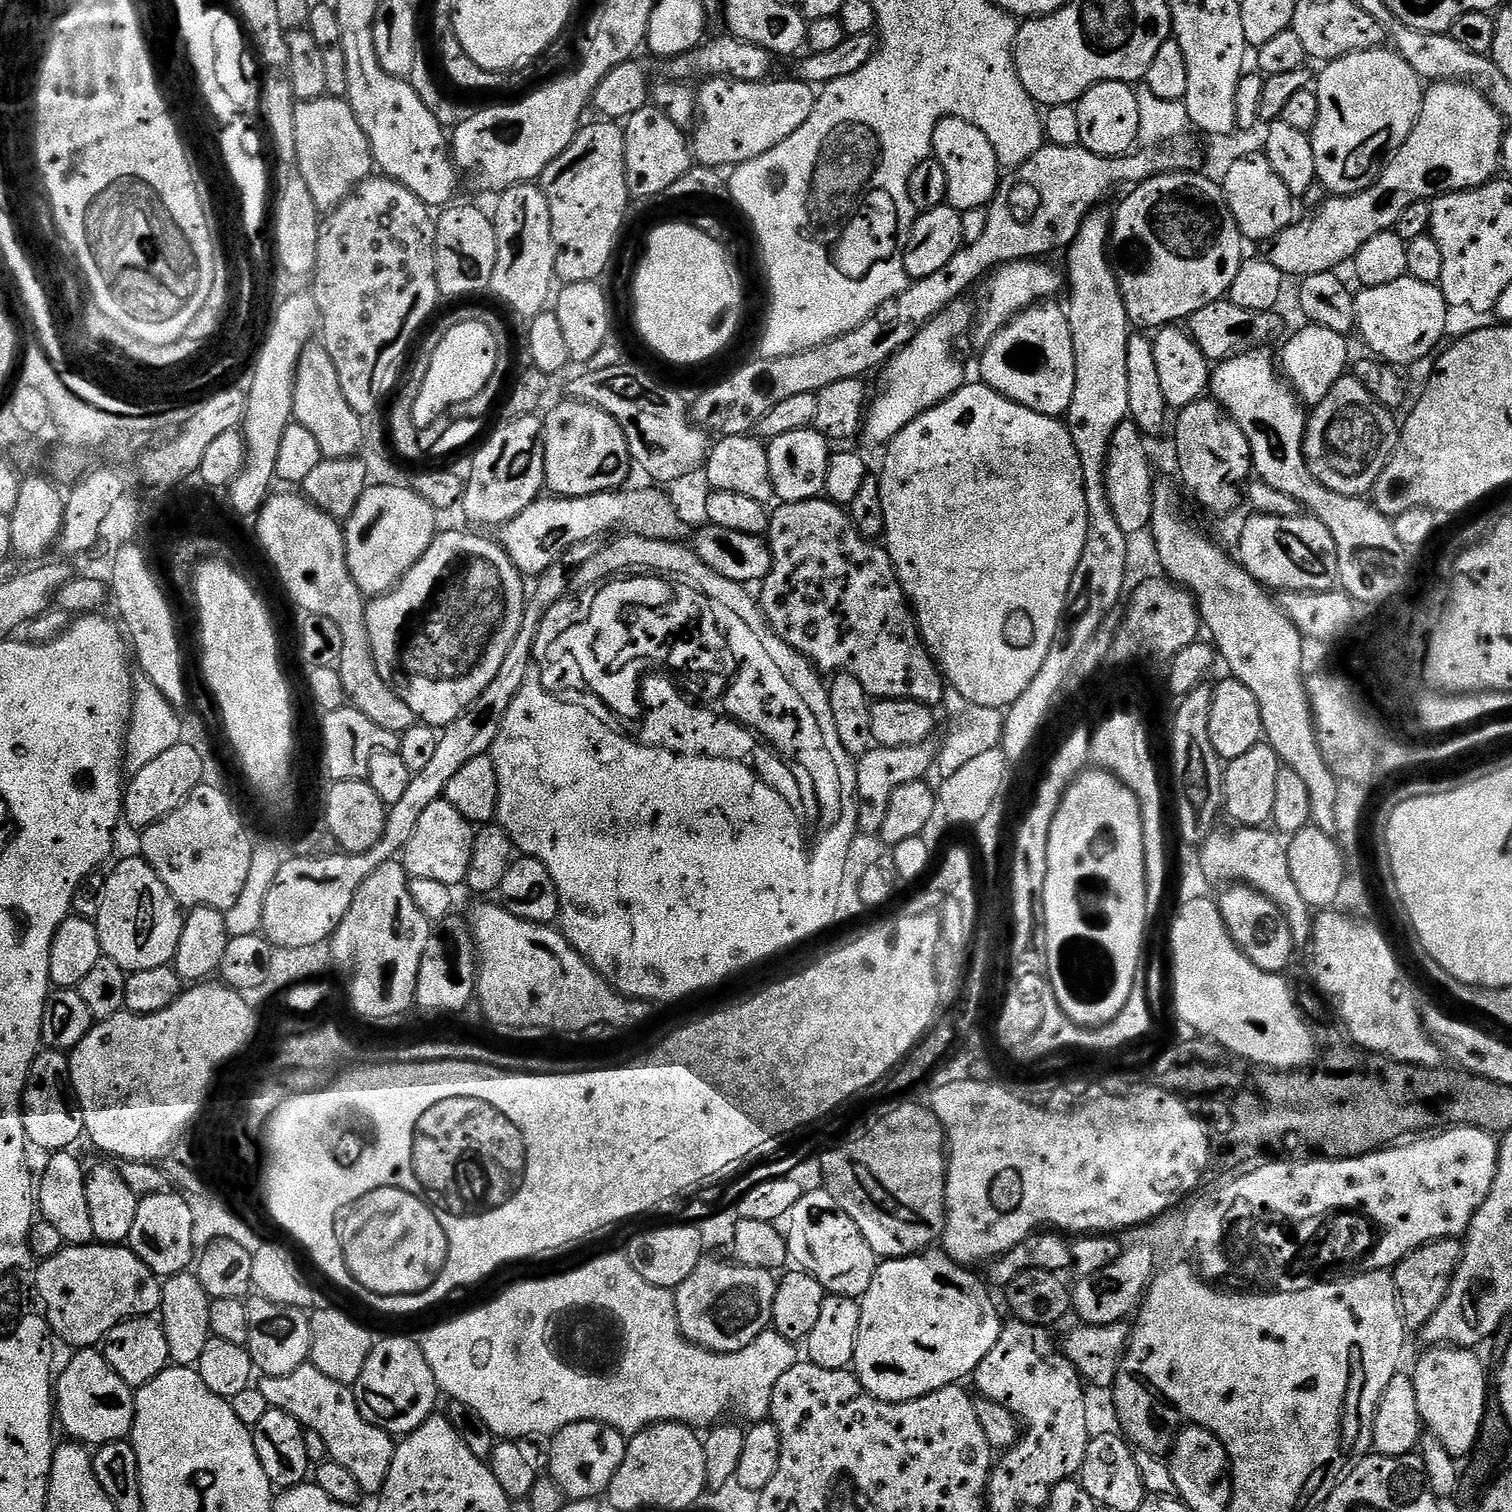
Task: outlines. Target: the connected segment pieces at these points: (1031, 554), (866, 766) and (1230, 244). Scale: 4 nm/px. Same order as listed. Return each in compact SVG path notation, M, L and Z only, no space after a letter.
M983 382L965 383L953 396L947 396L941 404L936 404L930 410L926 410L914 422L910 422L897 434L890 443L886 445L888 452L884 456L884 469L878 472L880 480L880 490L882 498L882 514L885 515L885 526L883 539L886 541L886 547L892 564L896 568L896 577L900 580L900 585L904 588L904 594L908 598L908 603L916 617L916 623L920 629L920 635L924 642L924 647L932 653L932 659L936 661L945 681L949 685L957 688L958 693L962 694L970 702L976 703L982 707L994 707L1001 710L1007 709L1034 682L1034 674L1042 670L1042 662L1046 662L1046 654L1054 642L1057 632L1060 631L1060 625L1064 618L1064 603L1068 601L1068 591L1070 582L1078 570L1078 562L1082 558L1082 550L1086 546L1086 530L1088 529L1088 511L1086 510L1086 494L1084 493L1084 483L1082 482L1082 462L1078 458L1078 450L1070 438L1067 427L1057 417L1043 416L1034 410L1026 410L1026 406L1018 406L1013 400L1007 400L1002 394L998 394L994 389L988 387Z
M925 742L918 746L898 746L897 748L882 748L873 746L869 752L859 757L855 761L857 774L857 826L861 833L872 832L879 833L882 822L886 822L886 810L888 809L888 799L894 794L894 790L898 790L898 786L906 786L915 780L924 780L927 772L934 764L934 748L931 743Z
M1196 170L1163 172L1161 176L1143 180L1129 191L1132 193L1121 202L1120 209L1115 209L1110 259L1133 329L1166 328L1187 321L1204 306L1225 299L1246 259L1246 241L1230 214L1223 187L1211 181L1207 174L1200 174Z

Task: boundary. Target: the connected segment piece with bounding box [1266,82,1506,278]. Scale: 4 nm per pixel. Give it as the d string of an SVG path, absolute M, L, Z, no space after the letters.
M1436 82L1431 85L1425 91L1424 101L1420 107L1420 113L1416 119L1416 124L1412 128L1412 133L1406 138L1406 142L1400 148L1397 148L1395 152L1391 153L1390 159L1381 167L1380 175L1377 176L1374 181L1366 190L1361 192L1355 192L1353 196L1333 196L1329 195L1327 199L1323 201L1309 216L1304 216L1297 219L1292 223L1289 228L1282 230L1272 240L1267 241L1266 248L1266 259L1270 261L1274 266L1278 266L1278 270L1284 272L1285 277L1292 278L1303 278L1306 276L1313 276L1314 274L1322 274L1323 272L1330 272L1339 269L1339 264L1355 261L1358 250L1366 242L1370 242L1370 238L1374 238L1374 234L1382 234L1383 232L1393 231L1398 222L1398 217L1402 215L1402 210L1406 210L1406 206L1412 205L1413 202L1419 200L1427 200L1429 202L1436 199L1438 196L1445 196L1448 192L1465 192L1468 188L1477 188L1483 184L1488 183L1489 180L1493 179L1501 171L1502 168L1502 153L1504 150L1504 134L1506 131L1506 121L1501 116L1499 110L1488 100L1487 96L1480 91L1479 88L1466 84L1463 82Z

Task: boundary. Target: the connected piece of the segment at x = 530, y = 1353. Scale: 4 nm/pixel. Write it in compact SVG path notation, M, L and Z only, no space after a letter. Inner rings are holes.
M620 1254L620 1256L600 1256L597 1260L592 1260L568 1271L565 1276L554 1277L553 1280L528 1280L525 1284L516 1284L513 1288L506 1289L497 1300L492 1300L489 1304L484 1304L481 1308L476 1308L473 1312L468 1312L465 1316L450 1321L449 1324L440 1324L437 1328L430 1329L425 1334L424 1340L422 1339L422 1347L426 1354L426 1362L430 1362L430 1370L434 1370L437 1389L443 1395L445 1392L449 1401L464 1403L474 1410L486 1422L496 1438L507 1438L512 1442L523 1441L523 1436L551 1438L557 1432L561 1432L567 1424L577 1424L583 1420L593 1420L599 1424L605 1424L608 1428L621 1432L625 1438L636 1436L652 1424L686 1424L693 1430L700 1430L703 1424L712 1426L723 1421L727 1417L724 1415L731 1408L738 1415L745 1416L748 1422L764 1422L769 1419L772 1411L772 1395L774 1394L774 1386L778 1386L778 1378L782 1378L782 1374L786 1374L786 1370L790 1370L790 1366L798 1363L798 1356L796 1356L797 1345L791 1340L782 1338L782 1334L778 1334L774 1330L758 1334L758 1338L754 1338L754 1342L750 1342L750 1346L746 1346L737 1352L710 1352L706 1348L701 1348L699 1344L689 1344L688 1339L680 1332L675 1295L669 1289L659 1288L650 1282L646 1282L646 1278L642 1278L642 1274L638 1274L638 1270L634 1270L634 1266L628 1261L627 1255L624 1254ZM572 1304L609 1305L612 1311L615 1312L615 1317L624 1320L624 1328L628 1328L628 1356L624 1356L624 1366L621 1368L621 1372L605 1379L590 1378L589 1374L568 1371L568 1368L561 1367L558 1358L553 1358L544 1338L546 1318L558 1314L559 1311L565 1309L565 1305Z

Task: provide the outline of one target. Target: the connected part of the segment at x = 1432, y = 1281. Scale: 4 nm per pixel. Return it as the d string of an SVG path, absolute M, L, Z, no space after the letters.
M1459 1239L1435 1240L1433 1244L1422 1246L1404 1257L1394 1269L1396 1281L1396 1298L1400 1302L1400 1310L1404 1317L1405 1329L1423 1330L1426 1322L1442 1306L1446 1294L1452 1285L1456 1269L1460 1266L1462 1244Z

